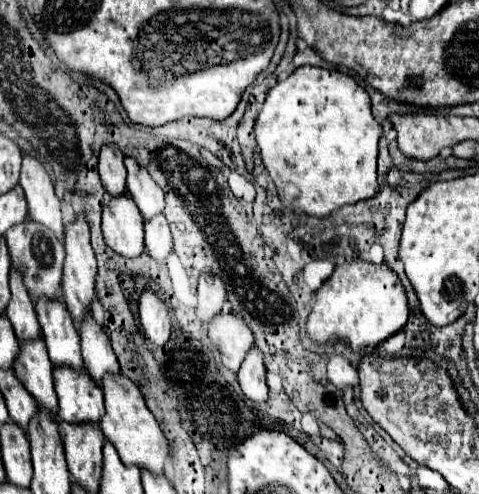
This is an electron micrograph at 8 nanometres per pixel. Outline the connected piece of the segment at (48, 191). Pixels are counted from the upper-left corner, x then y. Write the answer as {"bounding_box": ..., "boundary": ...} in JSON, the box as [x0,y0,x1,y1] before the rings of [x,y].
{"bounding_box":[19,157,63,243],"boundary":[[[23,157],[23,169],[21,169],[21,181],[19,185],[25,191],[27,205],[29,205],[29,217],[31,221],[37,221],[39,225],[45,225],[55,233],[55,237],[63,243],[63,223],[61,223],[61,203],[55,197],[53,183],[47,175],[47,171],[31,157]]]}

